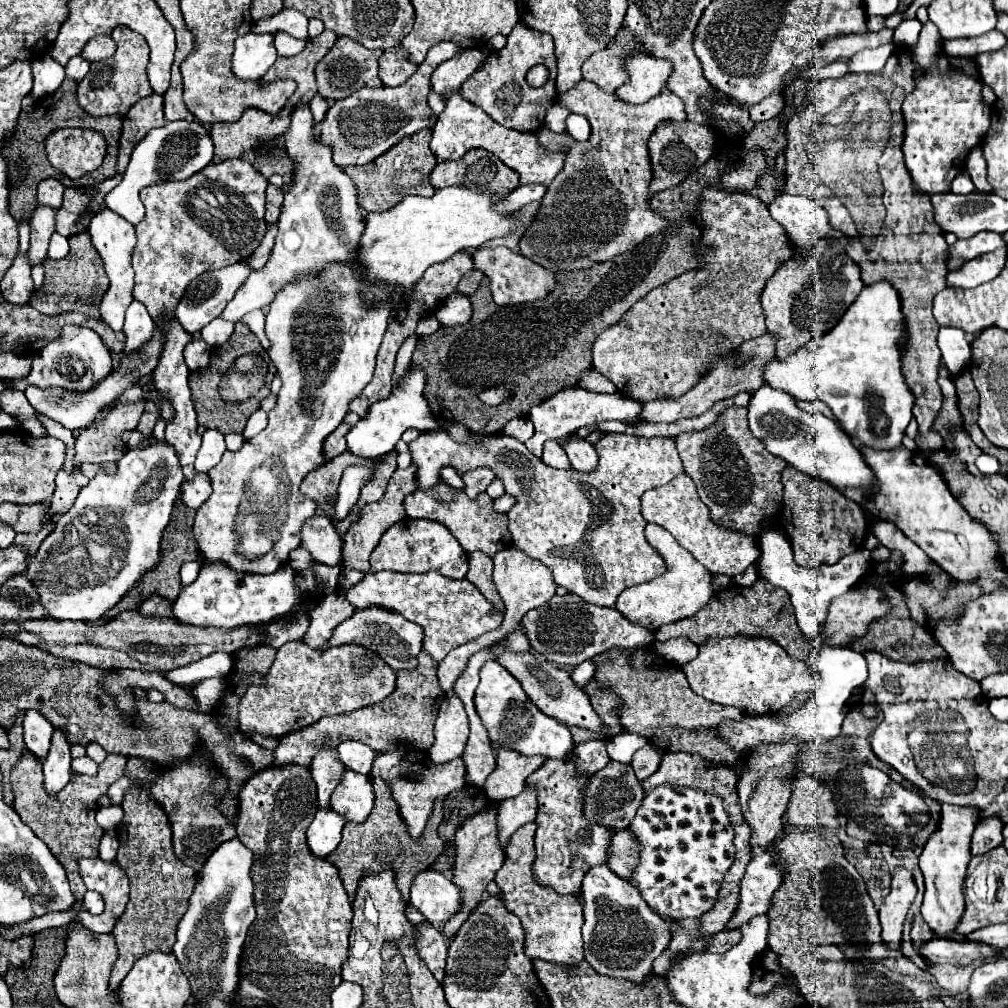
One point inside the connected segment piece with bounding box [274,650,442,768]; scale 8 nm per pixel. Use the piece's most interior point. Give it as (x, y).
(408, 715)

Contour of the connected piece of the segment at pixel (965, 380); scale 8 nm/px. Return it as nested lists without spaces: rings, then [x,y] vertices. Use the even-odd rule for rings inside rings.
[[[964,370],[960,376],[954,378],[954,386],[956,386],[956,394],[958,394],[958,408],[960,414],[964,418],[964,428],[968,430],[970,438],[976,440],[976,444],[990,456],[996,456],[1000,460],[1000,448],[996,448],[994,444],[990,444],[984,436],[984,432],[980,432],[980,426],[976,424],[978,420],[978,392],[974,388],[970,370]]]

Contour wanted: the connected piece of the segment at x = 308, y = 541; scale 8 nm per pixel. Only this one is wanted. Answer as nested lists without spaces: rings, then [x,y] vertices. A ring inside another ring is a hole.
[[[316,514],[308,518],[304,522],[304,528],[300,528],[300,538],[300,546],[306,548],[316,562],[330,566],[342,562],[342,540],[326,516]]]

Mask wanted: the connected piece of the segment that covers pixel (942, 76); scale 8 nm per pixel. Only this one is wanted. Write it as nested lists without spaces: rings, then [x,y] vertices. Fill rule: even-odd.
[[[926,22],[920,32],[918,44],[912,48],[920,66],[928,68],[928,74],[916,76],[916,88],[906,96],[902,114],[906,122],[902,152],[906,168],[912,176],[912,184],[920,194],[934,196],[950,190],[950,182],[964,170],[968,152],[980,144],[990,126],[990,106],[982,102],[982,78],[976,62],[970,58],[952,58],[948,54],[936,56],[942,38],[932,22]]]

